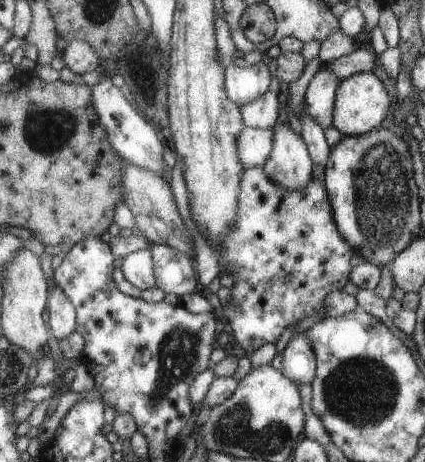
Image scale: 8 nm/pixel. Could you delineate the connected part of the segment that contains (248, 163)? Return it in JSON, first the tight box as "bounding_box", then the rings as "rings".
{"bounding_box":[237,127,273,168],"rings":[[[243,127],[237,138],[237,154],[244,168],[261,167],[268,158],[273,130]]]}

